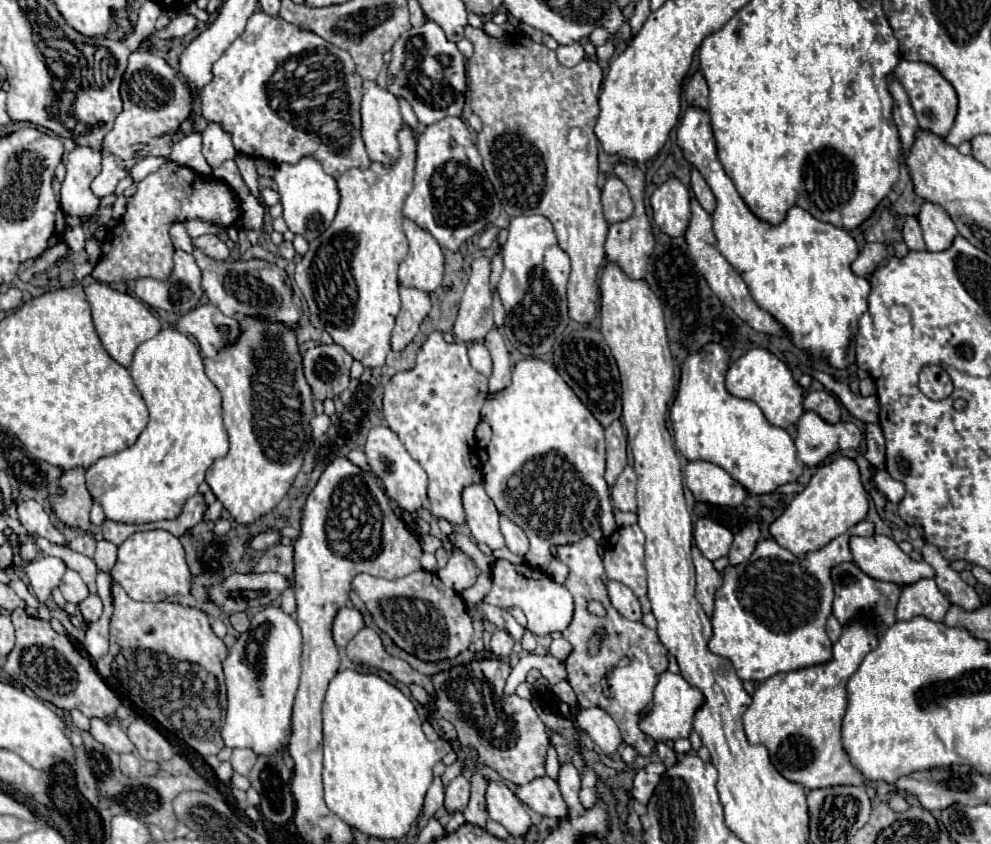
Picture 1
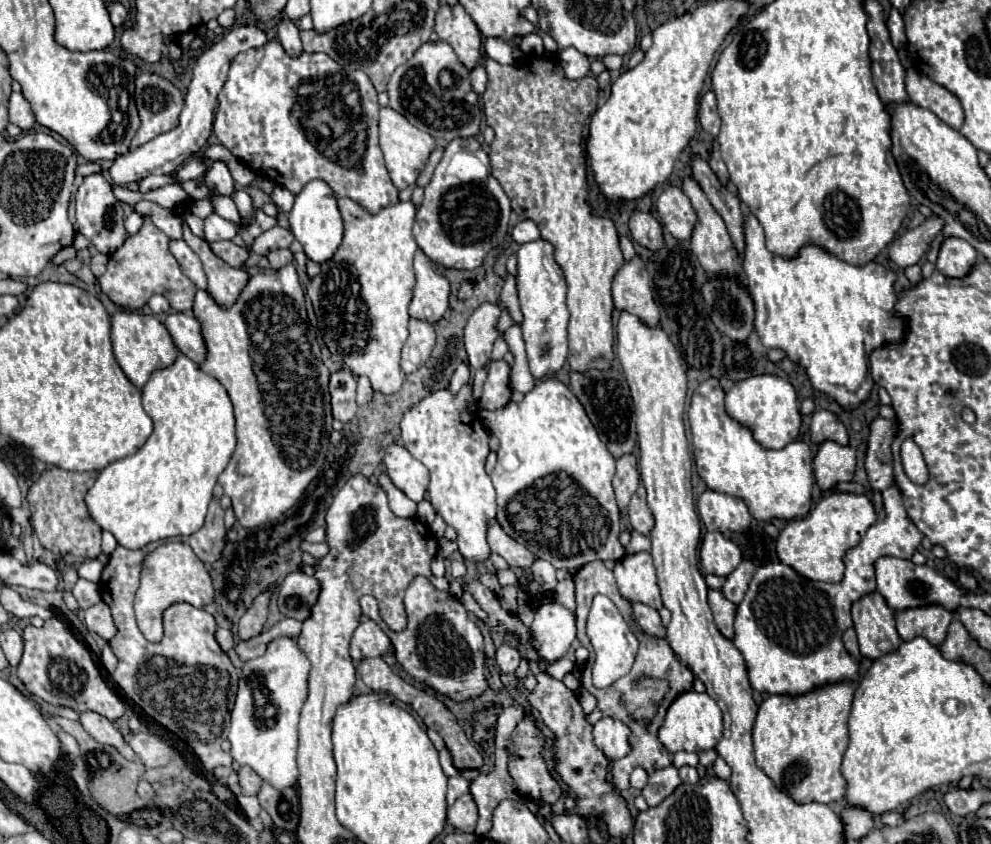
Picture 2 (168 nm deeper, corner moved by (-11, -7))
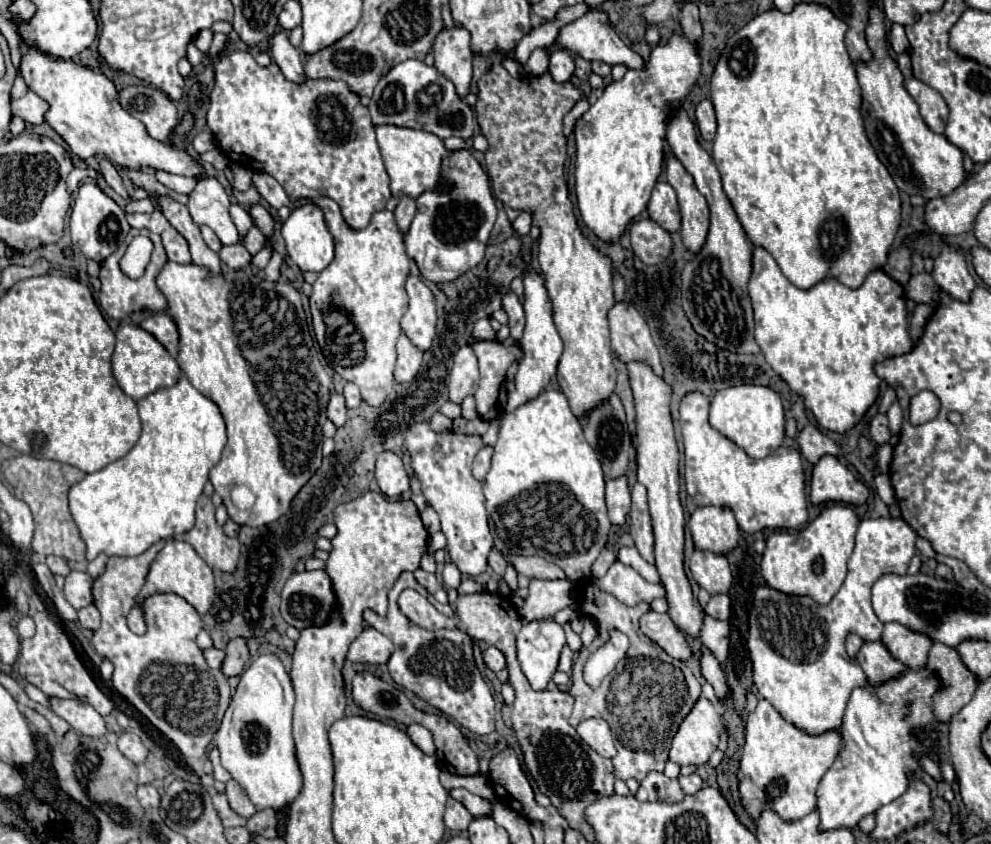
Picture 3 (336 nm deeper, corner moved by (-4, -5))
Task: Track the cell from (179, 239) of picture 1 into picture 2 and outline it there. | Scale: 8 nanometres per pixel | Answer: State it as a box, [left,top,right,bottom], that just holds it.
[135,200,181,238]

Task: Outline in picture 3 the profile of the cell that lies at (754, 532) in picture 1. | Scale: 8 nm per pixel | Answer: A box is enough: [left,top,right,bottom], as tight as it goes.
[704,594,730,618]

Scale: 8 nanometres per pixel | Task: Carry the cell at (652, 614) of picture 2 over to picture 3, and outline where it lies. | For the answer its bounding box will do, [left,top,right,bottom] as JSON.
[640,610,692,660]

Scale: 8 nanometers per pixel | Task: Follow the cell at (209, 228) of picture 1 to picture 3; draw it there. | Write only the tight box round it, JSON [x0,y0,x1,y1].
[200,226,222,252]

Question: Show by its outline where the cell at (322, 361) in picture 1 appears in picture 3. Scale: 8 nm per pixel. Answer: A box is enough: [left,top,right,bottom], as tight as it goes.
[328,390,346,428]

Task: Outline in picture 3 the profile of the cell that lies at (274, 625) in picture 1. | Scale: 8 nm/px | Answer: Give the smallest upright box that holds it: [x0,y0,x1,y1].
[216,654,302,810]

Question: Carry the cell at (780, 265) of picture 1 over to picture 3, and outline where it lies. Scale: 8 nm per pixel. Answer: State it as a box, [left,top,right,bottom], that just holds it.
[748,246,912,432]

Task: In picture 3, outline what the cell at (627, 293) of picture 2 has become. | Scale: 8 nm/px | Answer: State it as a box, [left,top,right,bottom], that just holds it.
[610,302,662,374]

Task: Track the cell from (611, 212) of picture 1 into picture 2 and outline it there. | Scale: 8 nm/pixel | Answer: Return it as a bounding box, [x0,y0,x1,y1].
[629,212,665,250]

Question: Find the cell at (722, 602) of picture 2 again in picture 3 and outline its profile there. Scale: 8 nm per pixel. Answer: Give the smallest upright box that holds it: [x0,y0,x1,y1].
[702,614,730,664]

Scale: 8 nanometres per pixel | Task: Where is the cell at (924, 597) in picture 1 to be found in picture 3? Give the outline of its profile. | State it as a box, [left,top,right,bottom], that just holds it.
[882,622,932,670]

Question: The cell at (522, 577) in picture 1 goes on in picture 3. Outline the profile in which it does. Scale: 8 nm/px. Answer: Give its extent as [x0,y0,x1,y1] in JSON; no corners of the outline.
[518,620,564,690]

